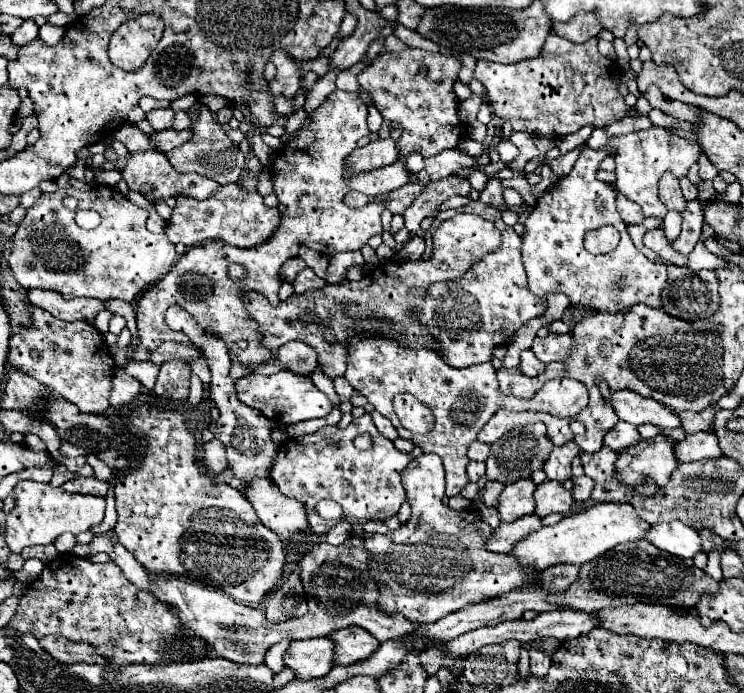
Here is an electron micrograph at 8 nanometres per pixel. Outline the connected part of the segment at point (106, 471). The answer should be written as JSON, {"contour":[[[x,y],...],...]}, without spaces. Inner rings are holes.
{"contour":[[[89,457],[89,463],[93,465],[93,469],[95,469],[95,477],[97,477],[97,479],[107,481],[107,479],[111,479],[111,477],[113,477],[113,469],[109,469],[105,463],[95,461],[93,457]]]}

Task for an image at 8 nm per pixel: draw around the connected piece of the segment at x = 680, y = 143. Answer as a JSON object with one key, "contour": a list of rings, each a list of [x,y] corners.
{"contour":[[[663,127],[633,131],[633,133],[621,135],[621,137],[609,137],[603,129],[595,129],[591,133],[591,139],[587,141],[587,145],[593,147],[593,149],[599,149],[599,147],[607,145],[607,147],[613,147],[617,151],[617,155],[615,155],[615,163],[617,163],[615,175],[619,171],[619,175],[617,175],[619,179],[615,181],[615,187],[627,199],[635,201],[643,209],[645,217],[657,217],[657,219],[663,219],[665,213],[667,213],[667,207],[661,203],[661,199],[657,195],[657,185],[659,185],[661,175],[669,171],[677,179],[687,177],[687,171],[691,169],[691,165],[697,161],[699,153],[701,153],[697,143],[693,143],[689,139],[683,139],[683,137],[677,137]]]}

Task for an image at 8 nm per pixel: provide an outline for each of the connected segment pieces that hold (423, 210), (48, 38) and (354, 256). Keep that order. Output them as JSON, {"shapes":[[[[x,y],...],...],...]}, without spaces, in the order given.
{"shapes":[[[[457,175],[427,183],[423,187],[423,193],[413,201],[413,205],[409,205],[409,209],[405,209],[405,213],[403,213],[405,227],[409,229],[411,235],[415,235],[419,231],[421,221],[425,217],[429,217],[431,213],[435,213],[441,203],[445,203],[453,195],[469,195],[469,191],[471,191],[469,181],[461,179]]],[[[45,23],[45,25],[39,29],[39,39],[43,39],[43,41],[49,43],[49,45],[59,43],[63,35],[65,35],[65,29],[63,29],[63,27],[55,27],[55,25],[51,25],[51,23]]],[[[345,251],[345,253],[335,253],[329,257],[329,267],[327,267],[327,283],[329,285],[341,285],[347,281],[347,269],[355,265],[363,265],[365,259],[361,251]]]]}

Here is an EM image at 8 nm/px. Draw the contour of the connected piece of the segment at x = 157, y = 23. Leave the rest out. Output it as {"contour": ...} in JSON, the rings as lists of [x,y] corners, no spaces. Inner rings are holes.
{"contour":[[[143,13],[121,23],[109,43],[111,63],[127,71],[139,69],[157,47],[163,27],[161,17],[153,13]]]}

